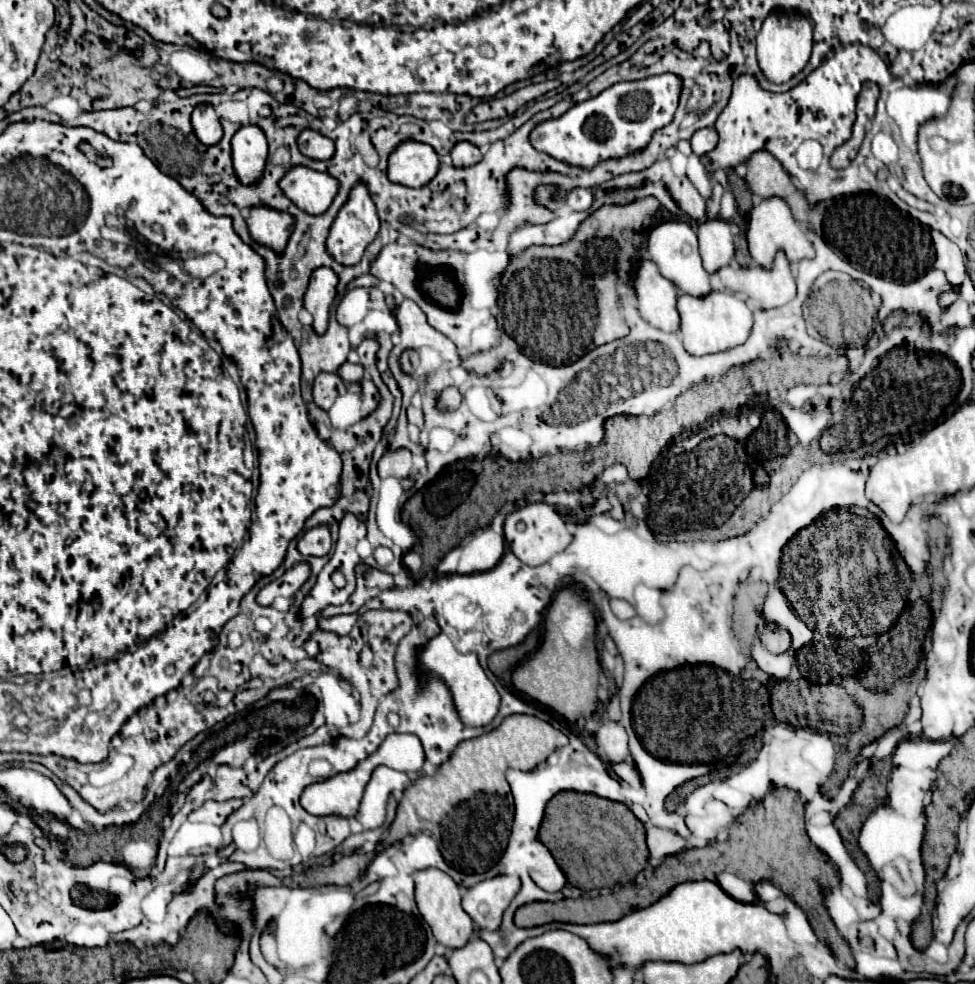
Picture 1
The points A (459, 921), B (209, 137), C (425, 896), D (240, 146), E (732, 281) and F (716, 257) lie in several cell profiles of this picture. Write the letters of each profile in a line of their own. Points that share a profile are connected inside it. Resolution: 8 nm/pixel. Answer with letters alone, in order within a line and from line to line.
A C
B
D
E
F

